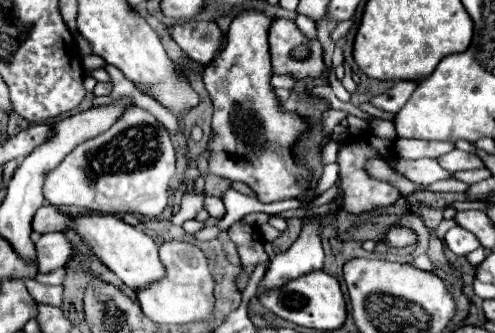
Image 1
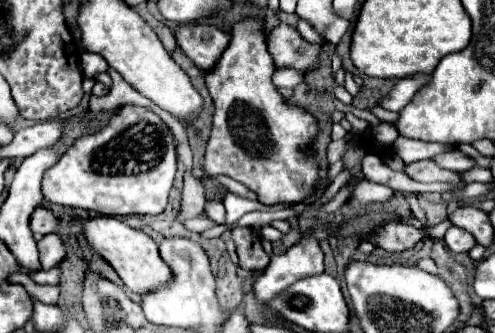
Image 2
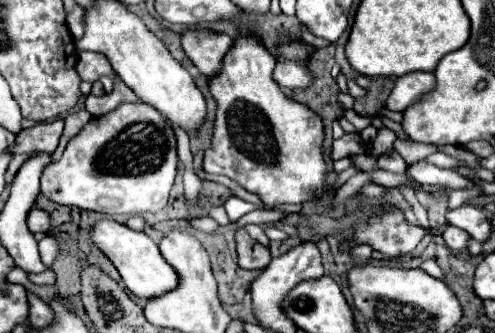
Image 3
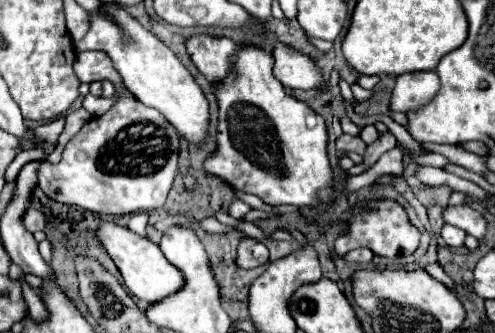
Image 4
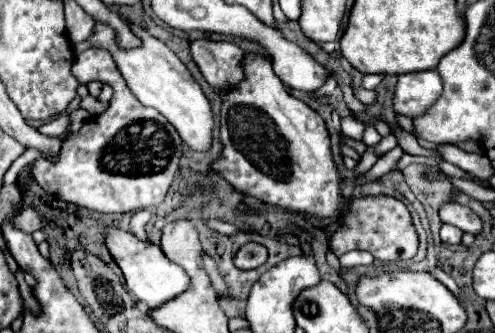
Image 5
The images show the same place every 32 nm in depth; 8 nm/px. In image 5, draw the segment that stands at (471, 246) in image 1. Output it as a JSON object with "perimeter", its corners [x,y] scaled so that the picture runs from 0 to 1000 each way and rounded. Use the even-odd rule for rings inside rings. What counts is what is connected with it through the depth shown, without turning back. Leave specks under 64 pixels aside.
{"perimeter":[[[897,673],[893,691],[889,691],[889,715],[893,715],[897,733],[929,733],[933,709],[937,709],[937,697],[929,685],[921,685],[921,679]]]}

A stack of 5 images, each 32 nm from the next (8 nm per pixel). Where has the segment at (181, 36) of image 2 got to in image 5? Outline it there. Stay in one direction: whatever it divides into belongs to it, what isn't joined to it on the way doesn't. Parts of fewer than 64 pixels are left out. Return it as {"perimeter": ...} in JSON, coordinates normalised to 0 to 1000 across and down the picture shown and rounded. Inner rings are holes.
{"perimeter":[[[400,114],[384,126],[384,162],[416,246],[436,270],[461,270],[489,240],[485,180],[489,150],[473,126],[432,126],[420,114]]]}

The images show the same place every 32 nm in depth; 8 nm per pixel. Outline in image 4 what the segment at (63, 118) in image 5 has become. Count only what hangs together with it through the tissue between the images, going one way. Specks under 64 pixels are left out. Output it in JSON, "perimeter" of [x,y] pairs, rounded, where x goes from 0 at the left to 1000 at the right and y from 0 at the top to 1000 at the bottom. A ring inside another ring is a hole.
{"perimeter":[[[121,348],[113,360],[101,360],[101,366],[89,366],[89,372],[65,384],[65,402],[81,420],[81,432],[61,426],[61,420],[40,420],[40,444],[44,450],[81,444],[93,462],[105,462],[109,444],[113,444],[113,432],[117,432],[117,408],[125,402],[125,390],[129,390],[129,348]]]}

